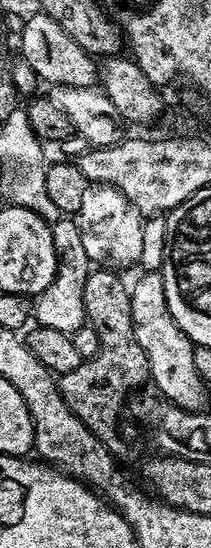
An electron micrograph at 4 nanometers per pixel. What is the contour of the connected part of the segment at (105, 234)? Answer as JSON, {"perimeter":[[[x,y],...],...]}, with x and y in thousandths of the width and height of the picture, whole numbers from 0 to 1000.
{"perimeter":[[[436,336],[393,356],[365,405],[393,429],[393,454],[450,480],[640,484],[678,462],[678,392],[573,350],[517,338]]]}

